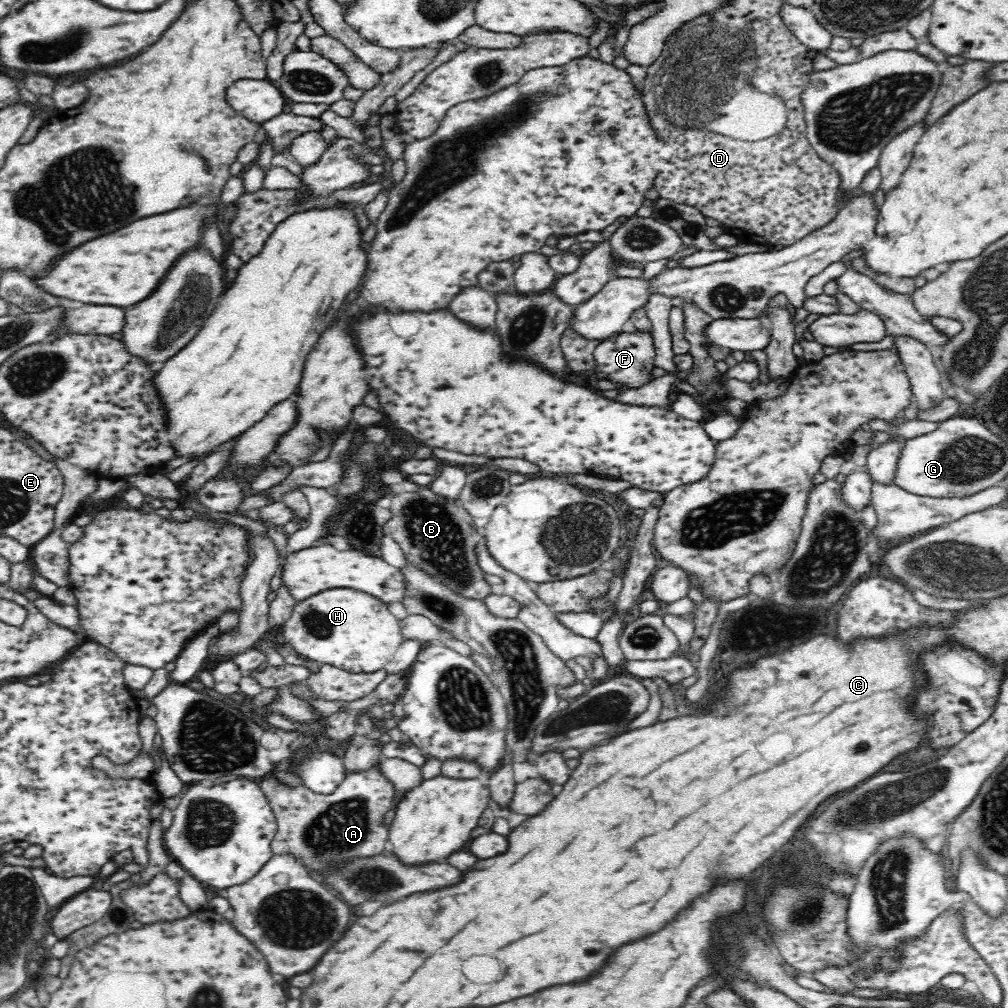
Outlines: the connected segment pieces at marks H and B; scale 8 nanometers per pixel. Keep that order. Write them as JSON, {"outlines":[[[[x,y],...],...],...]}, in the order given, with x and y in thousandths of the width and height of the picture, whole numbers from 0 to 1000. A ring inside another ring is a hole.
{"outlines":[[[[327,584],[295,597],[288,613],[278,625],[281,635],[284,635],[300,653],[313,655],[320,660],[329,660],[348,668],[365,669],[381,664],[381,661],[391,654],[391,649],[394,649],[393,645],[401,634],[396,617],[397,615],[385,605],[383,598],[376,593],[369,593],[367,589],[355,585]]],[[[425,482],[413,489],[397,488],[383,498],[389,514],[381,520],[381,530],[387,531],[399,544],[402,554],[421,567],[438,573],[448,585],[470,595],[480,595],[490,584],[480,575],[480,566],[472,557],[472,538],[478,533],[470,524],[470,516],[458,504],[456,496],[446,497],[429,489]]]]}

